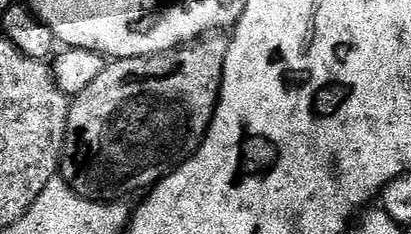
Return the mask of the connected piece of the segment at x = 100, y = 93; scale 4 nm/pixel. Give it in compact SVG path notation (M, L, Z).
M209 34L157 56L126 58L105 63L102 74L82 94L71 97L64 154L60 172L76 193L87 200L124 202L135 192L151 189L162 178L156 173L164 168L170 173L185 164L200 148L220 101L229 37Z

